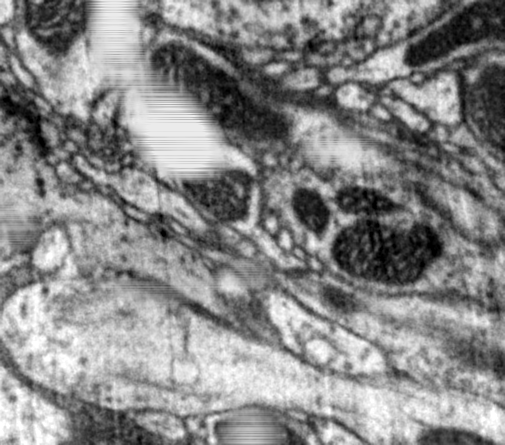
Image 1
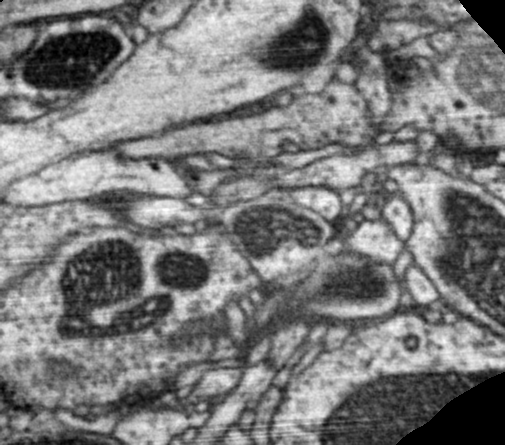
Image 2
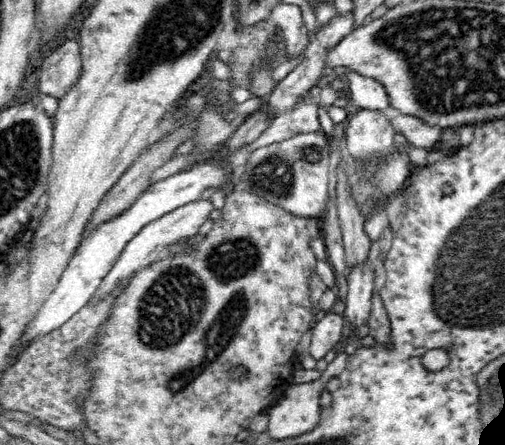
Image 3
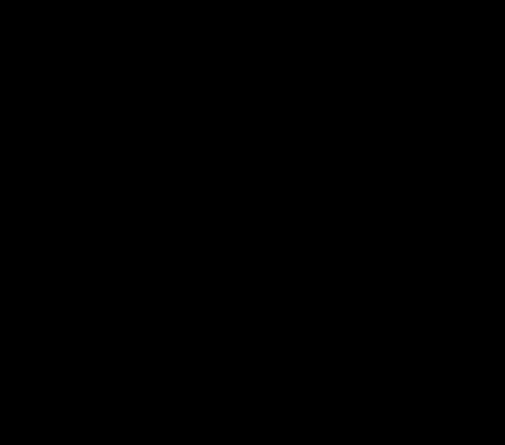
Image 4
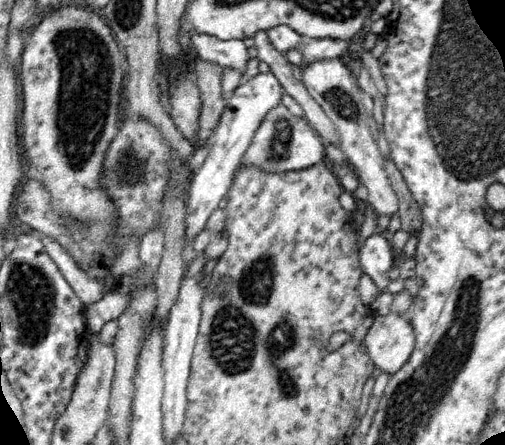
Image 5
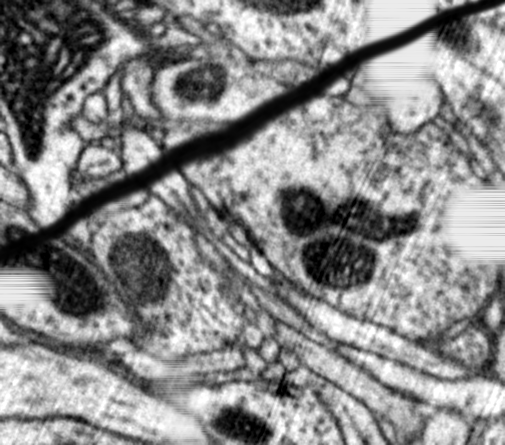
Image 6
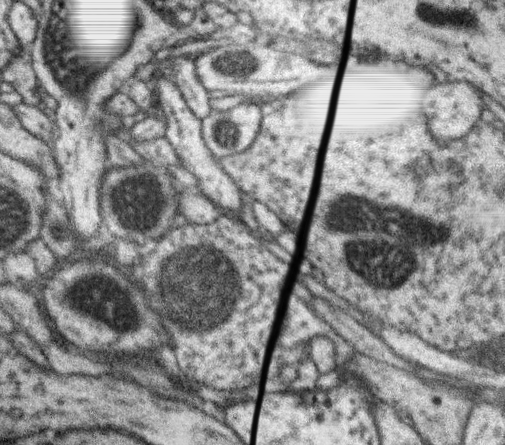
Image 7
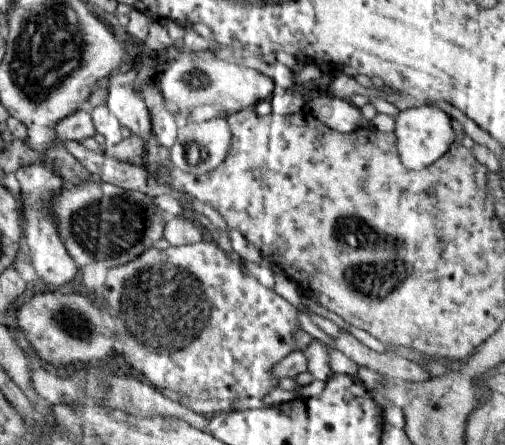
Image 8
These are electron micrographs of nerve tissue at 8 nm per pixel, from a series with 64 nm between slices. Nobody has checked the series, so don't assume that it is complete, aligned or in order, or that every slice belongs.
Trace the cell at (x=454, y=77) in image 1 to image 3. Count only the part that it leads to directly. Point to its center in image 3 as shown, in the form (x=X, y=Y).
(x=296, y=410)

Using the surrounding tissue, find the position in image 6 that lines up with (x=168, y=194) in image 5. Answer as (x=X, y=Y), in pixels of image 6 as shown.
(x=181, y=246)

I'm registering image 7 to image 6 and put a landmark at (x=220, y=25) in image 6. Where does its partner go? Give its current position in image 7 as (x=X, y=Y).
(x=249, y=17)

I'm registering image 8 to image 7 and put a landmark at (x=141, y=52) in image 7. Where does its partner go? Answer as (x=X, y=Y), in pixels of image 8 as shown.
(x=103, y=71)

